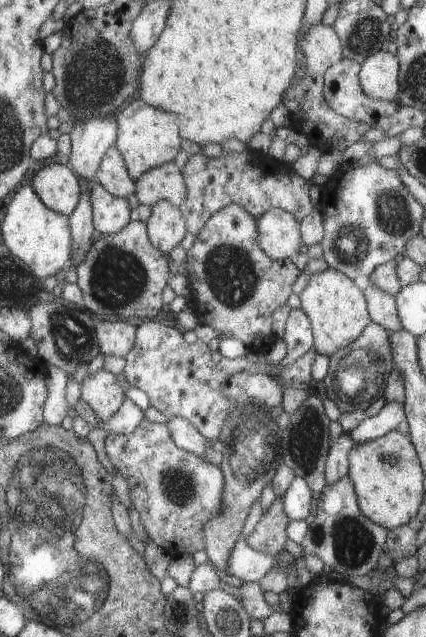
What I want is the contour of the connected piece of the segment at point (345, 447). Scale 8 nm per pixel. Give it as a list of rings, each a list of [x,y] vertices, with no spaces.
[[[343,432],[333,439],[328,456],[326,456],[325,482],[327,484],[338,482],[349,474],[349,456],[356,446],[357,444],[349,432]]]

